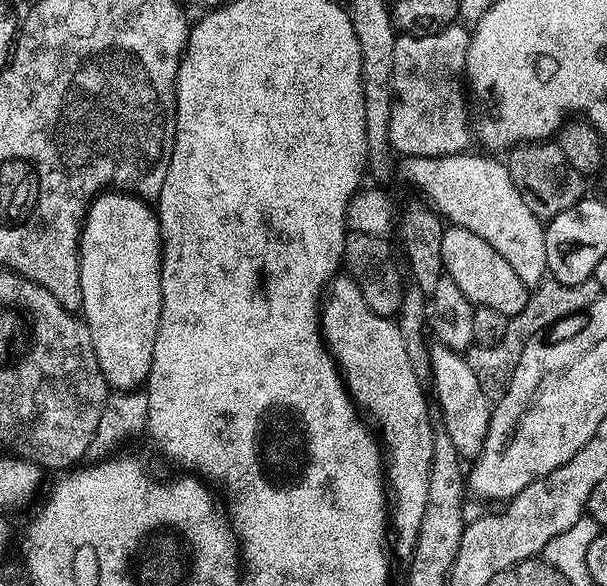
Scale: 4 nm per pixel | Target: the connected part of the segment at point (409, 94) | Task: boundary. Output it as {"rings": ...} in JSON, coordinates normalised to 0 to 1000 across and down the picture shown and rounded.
{"rings":[[[750,38],[700,58],[654,63],[646,101],[643,205],[643,246],[651,261],[746,270],[773,254],[768,251],[774,239],[778,246],[778,198],[774,205],[768,193],[769,159],[764,155],[774,55],[759,44]]]}

